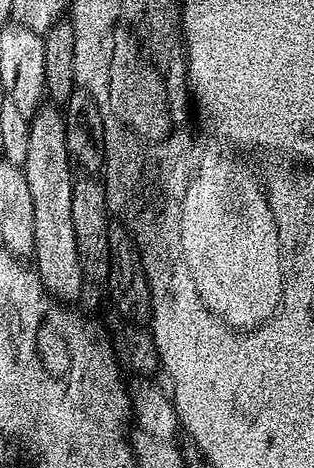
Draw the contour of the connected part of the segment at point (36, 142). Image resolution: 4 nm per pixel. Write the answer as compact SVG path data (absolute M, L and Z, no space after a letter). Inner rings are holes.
M43 104L30 119L28 160L24 167L36 220L32 266L49 294L67 304L74 304L82 294L84 279L80 256L76 253L76 232L72 228L72 188L76 178L70 175L70 166L72 159L65 142L63 111L57 105Z

